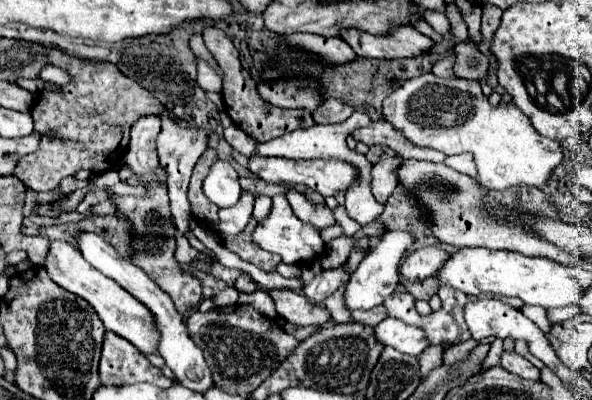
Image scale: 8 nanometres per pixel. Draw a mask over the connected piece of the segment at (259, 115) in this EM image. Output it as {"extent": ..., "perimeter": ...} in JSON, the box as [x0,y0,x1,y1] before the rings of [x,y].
{"extent":[204,24,314,142],"perimeter":[[[206,24],[206,36],[204,36],[206,48],[212,54],[212,58],[216,60],[216,64],[222,70],[222,98],[224,98],[224,106],[226,112],[234,118],[234,124],[238,124],[244,132],[248,132],[252,138],[256,138],[258,142],[266,142],[278,136],[284,136],[288,132],[294,132],[298,128],[310,128],[314,126],[312,114],[308,110],[282,110],[276,108],[268,102],[264,102],[258,92],[256,92],[256,82],[252,80],[252,76],[248,76],[248,72],[242,68],[240,58],[238,58],[238,50],[234,48],[232,40],[218,28],[214,28],[212,24]]]}

